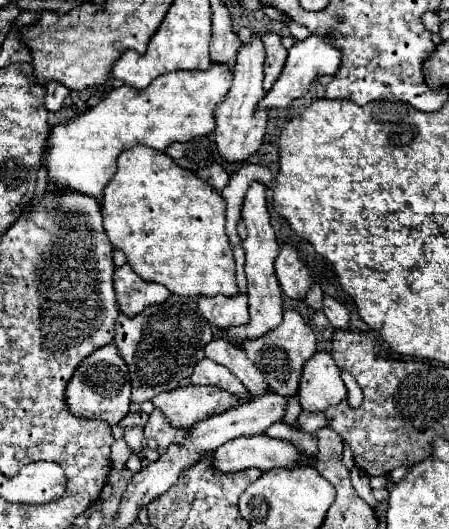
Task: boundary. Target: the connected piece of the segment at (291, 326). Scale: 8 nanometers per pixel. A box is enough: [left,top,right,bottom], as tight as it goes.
[242,308,316,396]

